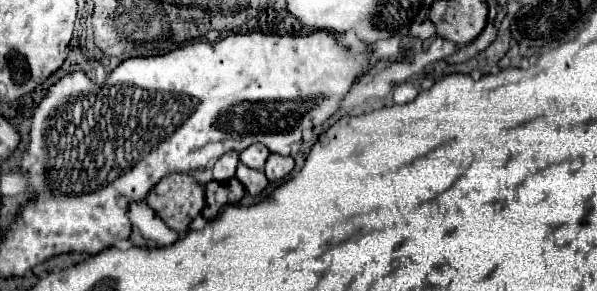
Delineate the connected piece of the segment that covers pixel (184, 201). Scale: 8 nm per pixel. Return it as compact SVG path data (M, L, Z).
M170 174L150 190L146 202L168 228L182 234L204 208L204 188L190 174Z

